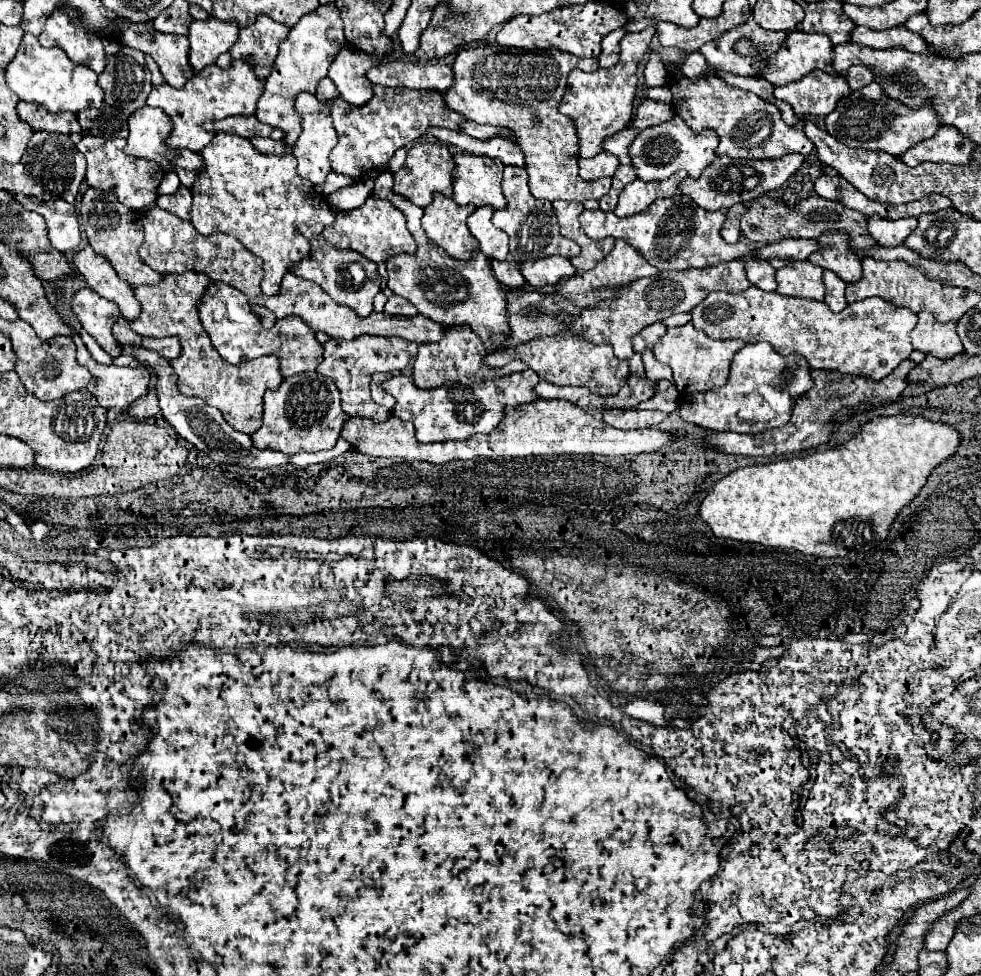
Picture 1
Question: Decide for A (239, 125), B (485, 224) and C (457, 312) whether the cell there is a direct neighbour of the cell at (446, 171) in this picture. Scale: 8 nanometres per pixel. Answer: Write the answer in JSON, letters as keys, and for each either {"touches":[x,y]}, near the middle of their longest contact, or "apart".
{"A":"apart","B":"apart","C":{"touches":[404,196]}}

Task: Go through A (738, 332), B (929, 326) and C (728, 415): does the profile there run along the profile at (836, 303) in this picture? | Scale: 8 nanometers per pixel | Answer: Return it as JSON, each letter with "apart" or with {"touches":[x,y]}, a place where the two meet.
{"A":{"touches":[832,309]},"B":"apart","C":"apart"}

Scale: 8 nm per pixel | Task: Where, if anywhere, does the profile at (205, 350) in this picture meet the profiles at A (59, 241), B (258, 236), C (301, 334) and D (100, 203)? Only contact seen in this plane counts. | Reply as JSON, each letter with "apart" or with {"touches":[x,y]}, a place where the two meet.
{"A":"apart","B":"apart","C":{"touches":[218,351]},"D":{"touches":[149,284]}}

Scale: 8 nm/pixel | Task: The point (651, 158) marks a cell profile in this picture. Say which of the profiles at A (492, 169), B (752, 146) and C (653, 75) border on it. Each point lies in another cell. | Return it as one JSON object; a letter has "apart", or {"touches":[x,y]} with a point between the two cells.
{"A":"apart","B":{"touches":[701,130]},"C":"apart"}

